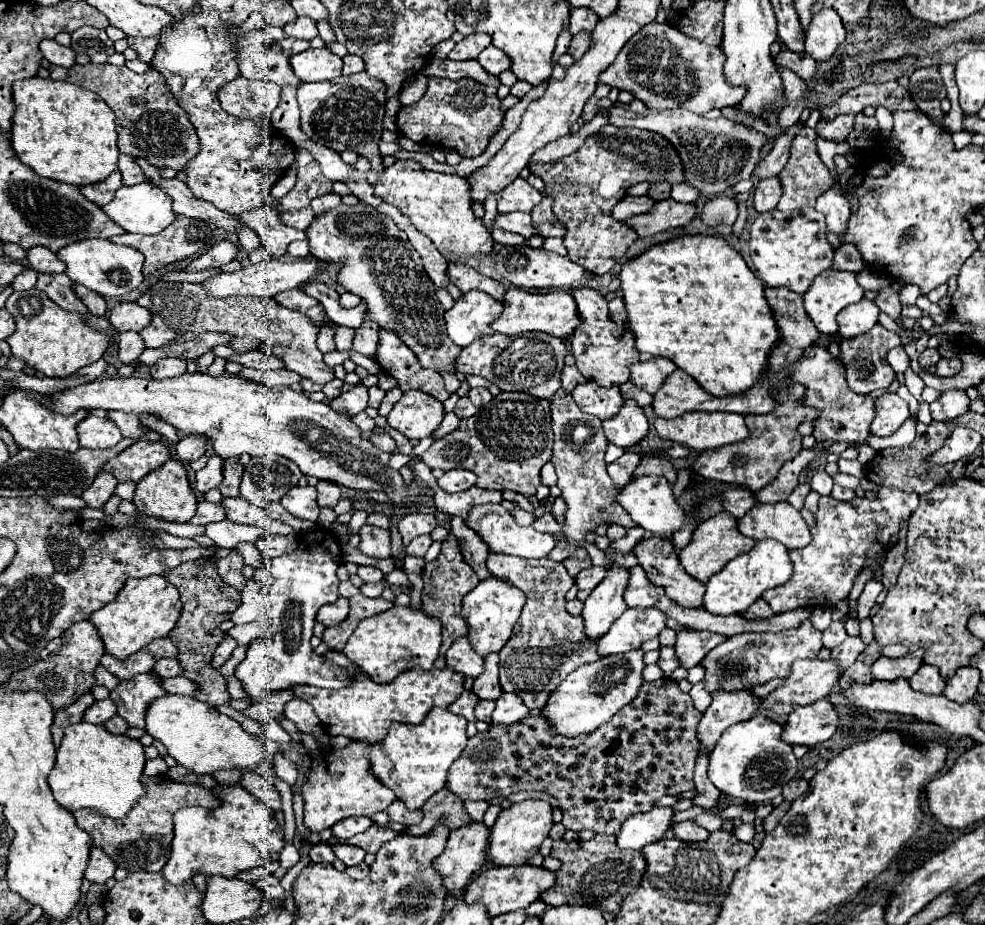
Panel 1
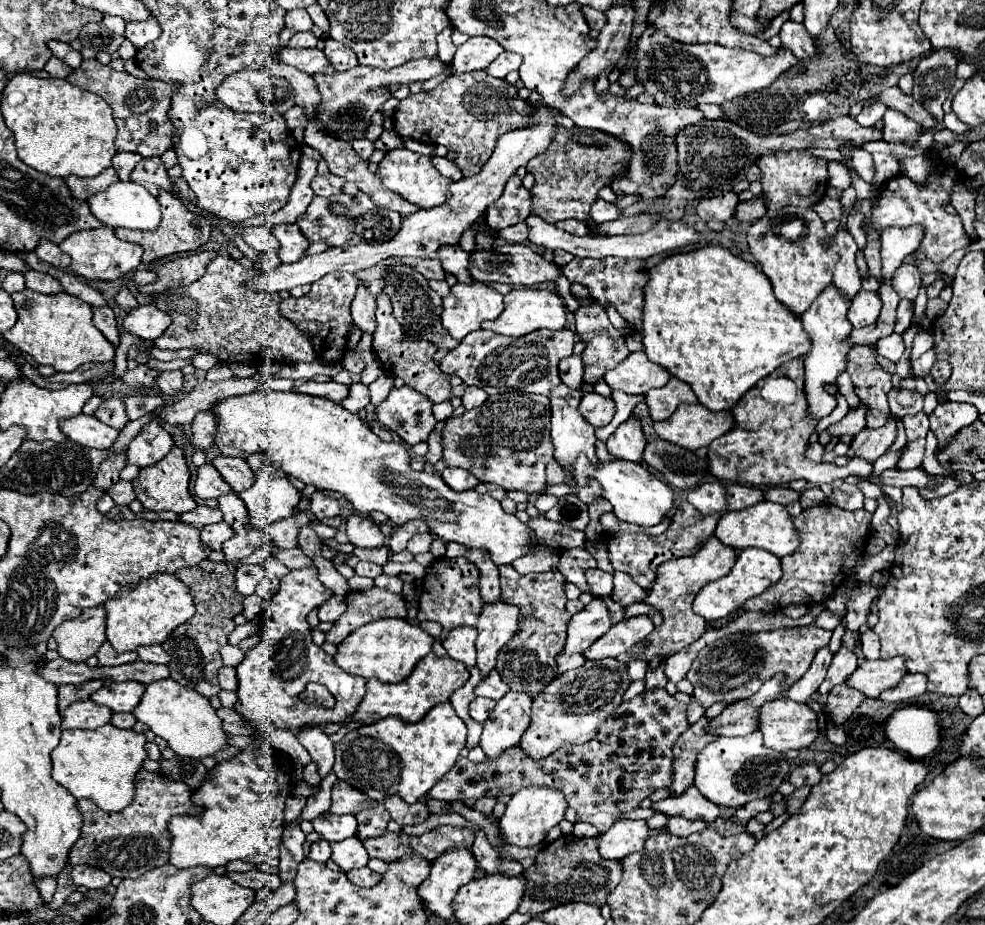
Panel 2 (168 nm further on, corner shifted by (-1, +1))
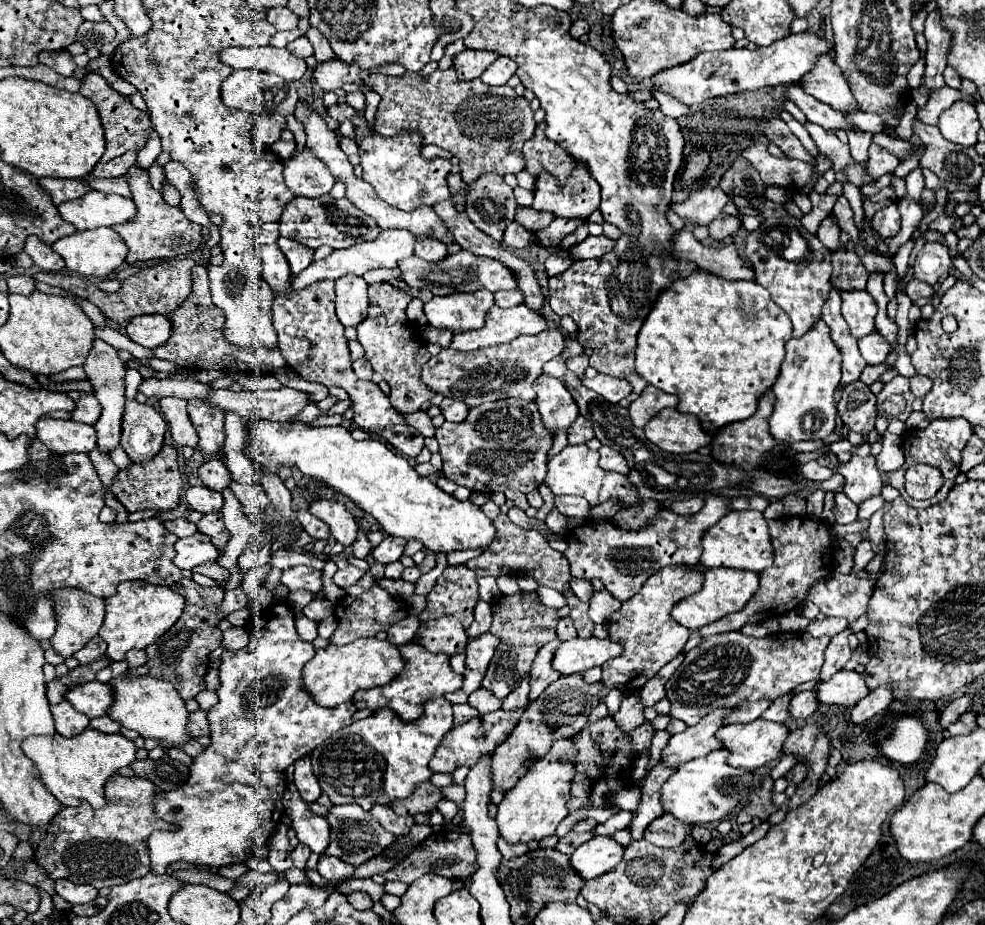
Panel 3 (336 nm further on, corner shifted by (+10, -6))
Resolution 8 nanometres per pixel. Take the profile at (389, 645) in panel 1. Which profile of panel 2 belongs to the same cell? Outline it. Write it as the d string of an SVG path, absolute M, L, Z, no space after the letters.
M381 618L357 628L351 636L347 636L337 648L335 662L343 670L363 676L365 680L377 678L381 682L401 682L411 674L415 664L431 652L433 642L435 638L431 634L403 618Z

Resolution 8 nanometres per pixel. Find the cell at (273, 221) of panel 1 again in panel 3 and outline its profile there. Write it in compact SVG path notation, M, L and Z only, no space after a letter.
M280 237L276 243L282 249L282 253L286 255L286 259L290 263L290 269L292 269L294 275L300 273L300 271L304 271L312 263L312 257L314 257L314 251L312 249L300 245L296 241L288 241L284 237Z

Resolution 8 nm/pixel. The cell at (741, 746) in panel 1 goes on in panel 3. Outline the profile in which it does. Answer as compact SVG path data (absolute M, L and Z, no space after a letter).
M724 749L712 751L708 757L692 759L676 769L676 773L662 785L660 803L666 813L674 815L688 827L704 825L712 821L722 821L738 803L748 801L748 793L756 787L756 775L744 769L732 769L726 763L728 753Z

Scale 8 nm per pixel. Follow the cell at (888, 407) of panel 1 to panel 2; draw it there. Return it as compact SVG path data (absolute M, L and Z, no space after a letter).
M889 416L887 424L881 428L867 428L861 434L857 434L849 446L847 456L861 456L869 462L875 462L895 440L897 436L897 418Z

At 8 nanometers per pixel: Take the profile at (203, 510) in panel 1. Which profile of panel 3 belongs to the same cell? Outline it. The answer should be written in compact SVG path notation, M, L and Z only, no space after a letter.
M180 517L174 521L164 521L164 527L168 533L174 533L176 537L188 537L188 535L196 533L196 525L186 521L186 517Z

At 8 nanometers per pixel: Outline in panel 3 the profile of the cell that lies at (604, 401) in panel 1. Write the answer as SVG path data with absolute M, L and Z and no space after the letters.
M578 417L570 427L568 427L568 443L570 445L580 445L586 443L594 437L592 433L592 425L588 425L588 419Z

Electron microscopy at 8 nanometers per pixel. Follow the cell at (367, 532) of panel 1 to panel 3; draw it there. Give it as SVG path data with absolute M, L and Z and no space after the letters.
M320 499L310 505L310 513L330 527L330 533L338 543L348 547L356 541L356 523L342 501Z

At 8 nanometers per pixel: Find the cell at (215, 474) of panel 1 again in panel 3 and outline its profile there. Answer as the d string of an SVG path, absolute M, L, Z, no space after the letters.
M204 485L190 487L186 491L186 501L190 503L190 507L194 511L200 511L202 515L206 515L206 513L218 513L222 509L222 505L224 505L222 495L218 491L212 491L212 489L204 487Z

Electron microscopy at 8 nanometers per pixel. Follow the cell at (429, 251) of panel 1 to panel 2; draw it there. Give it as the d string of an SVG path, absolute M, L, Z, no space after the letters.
M419 260L415 264L415 270L419 270L427 280L445 280L445 272L439 260Z

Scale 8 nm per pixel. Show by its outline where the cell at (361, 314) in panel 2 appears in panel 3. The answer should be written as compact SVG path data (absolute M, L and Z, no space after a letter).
M358 275L336 279L336 315L344 327L356 327L366 317L368 283Z

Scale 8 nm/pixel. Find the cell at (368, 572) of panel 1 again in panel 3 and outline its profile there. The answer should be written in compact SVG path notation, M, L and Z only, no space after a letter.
M348 565L346 569L338 569L336 571L336 575L332 577L332 581L338 585L338 587L350 587L350 585L354 585L360 577L364 575L364 571L360 571L358 567L354 567L354 565Z

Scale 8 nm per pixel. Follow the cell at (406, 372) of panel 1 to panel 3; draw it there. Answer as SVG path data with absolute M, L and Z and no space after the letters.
M376 283L368 287L368 313L366 319L356 327L356 339L366 351L366 359L374 367L376 373L384 377L390 385L390 403L400 413L414 413L424 401L430 401L434 393L428 393L424 385L420 385L420 369L430 359L426 343L416 339L414 325L406 317L406 307L412 301L412 295L400 289L394 289L388 283Z

